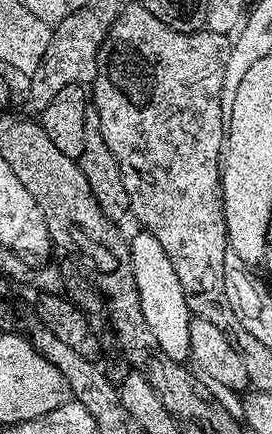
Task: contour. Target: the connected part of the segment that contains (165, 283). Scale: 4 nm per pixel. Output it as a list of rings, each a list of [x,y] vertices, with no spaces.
[[[137,231],[134,237],[130,236],[128,243],[135,287],[139,291],[139,303],[143,311],[143,319],[147,319],[147,327],[151,327],[167,359],[188,362],[191,357],[189,352],[191,310],[185,298],[183,283],[179,283],[179,275],[175,275],[175,267],[171,267],[171,259],[167,259],[167,251],[163,251],[155,235],[144,231]]]

